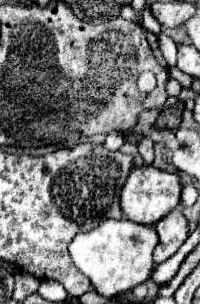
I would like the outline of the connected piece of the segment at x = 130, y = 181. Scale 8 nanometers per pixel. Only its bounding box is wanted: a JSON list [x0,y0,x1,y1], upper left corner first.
[120,165,182,225]

